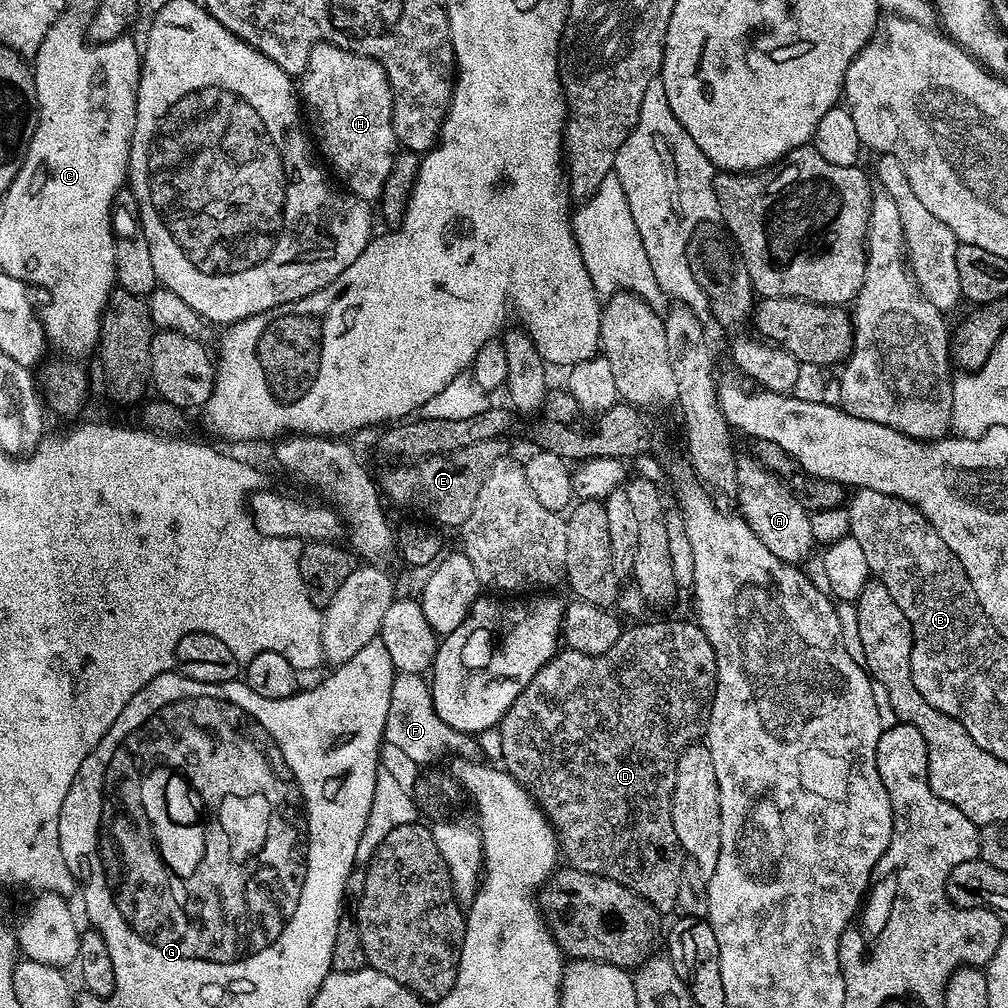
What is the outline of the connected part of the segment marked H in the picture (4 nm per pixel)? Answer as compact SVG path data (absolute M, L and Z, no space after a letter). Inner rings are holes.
M321 42L310 50L308 64L298 84L298 92L307 115L309 112L316 123L314 144L319 155L327 161L330 168L332 163L331 171L336 171L344 179L343 187L352 195L360 196L369 202L379 201L398 151L392 121L392 87L384 67L376 60L371 60L369 56L359 56L333 44Z

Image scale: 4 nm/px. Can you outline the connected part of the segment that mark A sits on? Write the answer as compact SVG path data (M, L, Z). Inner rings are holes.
M741 455L736 461L736 494L735 501L740 502L739 515L754 530L754 534L782 562L803 565L813 555L814 541L810 534L810 513L801 506L800 501L792 495L791 488L769 472L759 459L751 455ZM752 459L752 460L751 460ZM813 548L813 549L812 549Z

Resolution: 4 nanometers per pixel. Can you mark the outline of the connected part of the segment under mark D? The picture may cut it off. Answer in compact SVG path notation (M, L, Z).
M658 620L654 624L640 624L637 628L625 627L618 642L604 654L591 656L569 650L557 651L552 659L530 678L530 682L514 698L510 710L501 718L498 725L502 736L502 768L512 775L536 799L560 841L563 859L569 865L583 872L598 874L634 890L646 902L650 902L661 914L671 913L676 907L678 890L684 876L686 857L674 834L672 821L672 795L676 777L676 760L681 752L705 731L708 710L712 707L712 696L716 692L716 655L714 648L701 630L699 624L688 620Z

